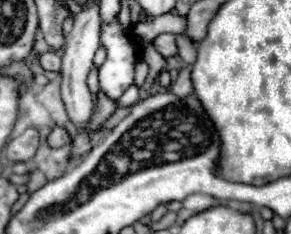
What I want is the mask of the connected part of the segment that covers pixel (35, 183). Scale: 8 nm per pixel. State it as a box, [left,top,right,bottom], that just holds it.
[28,169,46,193]

